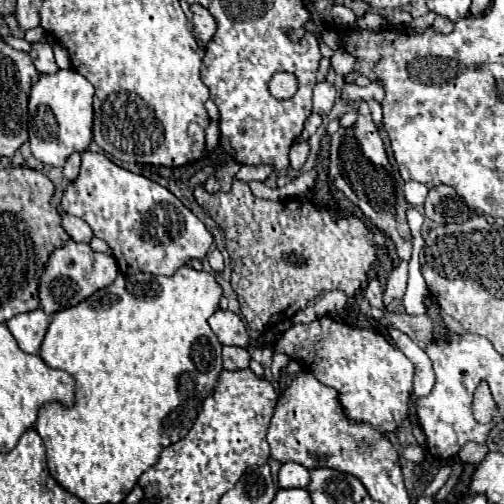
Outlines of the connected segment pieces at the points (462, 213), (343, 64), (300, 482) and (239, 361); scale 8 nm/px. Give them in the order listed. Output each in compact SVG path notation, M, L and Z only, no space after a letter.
M436 186L430 188L430 194L424 204L424 212L430 220L438 224L450 224L450 222L464 222L468 220L468 206L466 202L456 194L452 186Z
M338 48L338 50L334 50L334 56L330 58L330 64L336 70L336 74L342 74L344 76L344 74L348 74L352 70L354 56L350 56L344 48Z
M286 462L280 468L278 474L278 486L280 488L306 488L310 482L310 472L296 464L296 462Z
M222 346L222 362L226 370L242 370L248 368L250 354L240 346Z

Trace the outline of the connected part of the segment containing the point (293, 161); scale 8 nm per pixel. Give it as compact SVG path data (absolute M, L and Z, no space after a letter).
M308 140L296 142L290 150L290 168L292 170L302 170L304 164L306 164L308 154L310 154L310 142Z

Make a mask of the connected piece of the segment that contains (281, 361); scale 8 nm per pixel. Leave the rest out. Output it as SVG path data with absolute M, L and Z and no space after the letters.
M276 354L272 356L272 374L274 374L274 380L280 380L280 368L284 368L286 364L290 362L288 354Z

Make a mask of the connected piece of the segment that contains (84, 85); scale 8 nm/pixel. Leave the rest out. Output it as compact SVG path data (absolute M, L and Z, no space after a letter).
M58 70L50 76L40 76L30 92L30 148L36 160L62 168L70 154L88 150L92 142L92 96L94 86L76 70Z

